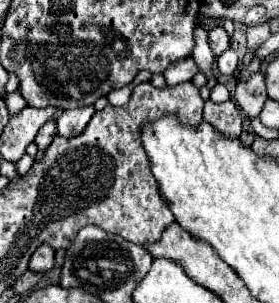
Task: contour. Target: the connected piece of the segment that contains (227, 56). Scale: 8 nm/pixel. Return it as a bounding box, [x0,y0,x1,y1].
[217,50,239,74]

